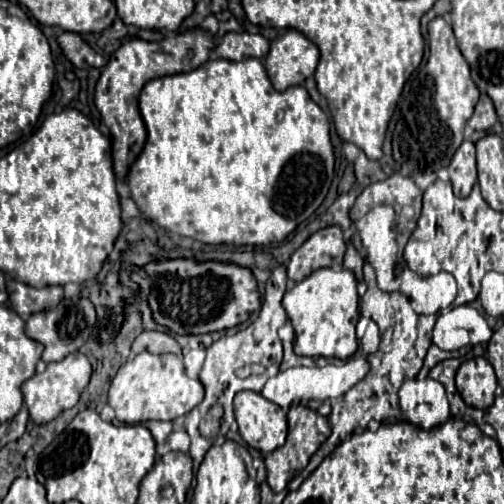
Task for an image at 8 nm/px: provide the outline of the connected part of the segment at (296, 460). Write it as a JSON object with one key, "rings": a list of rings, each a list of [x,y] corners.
{"rings":[[[297,405],[297,407],[291,407],[289,409],[289,435],[285,444],[279,449],[275,449],[271,455],[265,457],[265,465],[267,465],[267,481],[271,485],[271,489],[275,493],[283,491],[291,479],[291,472],[293,471],[293,477],[297,473],[301,473],[309,459],[315,455],[315,451],[327,441],[327,437],[331,435],[331,423],[327,417],[321,417],[317,411],[309,409],[309,407],[303,407],[303,405]]]}

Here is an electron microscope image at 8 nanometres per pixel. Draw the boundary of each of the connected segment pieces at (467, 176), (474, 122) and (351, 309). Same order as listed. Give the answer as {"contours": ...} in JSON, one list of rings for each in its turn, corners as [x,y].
{"contours":[[[[463,141],[463,145],[453,155],[449,167],[449,177],[453,185],[453,193],[457,197],[467,197],[477,183],[477,159],[475,159],[475,143]]],[[[483,93],[477,107],[475,107],[475,113],[473,117],[469,119],[469,127],[473,131],[489,131],[493,125],[497,123],[497,113],[495,113],[495,107],[491,103],[491,99]]],[[[317,269],[283,297],[283,307],[295,329],[295,353],[305,357],[347,359],[357,351],[355,325],[359,321],[357,279],[349,269]]]]}

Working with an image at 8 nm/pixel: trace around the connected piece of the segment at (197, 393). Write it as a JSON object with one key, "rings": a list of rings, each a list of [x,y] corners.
{"rings":[[[149,351],[139,353],[135,359],[127,361],[117,371],[109,387],[109,406],[115,409],[117,419],[123,423],[145,423],[149,419],[173,421],[181,415],[187,415],[201,401],[203,401],[201,381],[187,377],[183,359],[173,353],[163,355],[153,355]]]}

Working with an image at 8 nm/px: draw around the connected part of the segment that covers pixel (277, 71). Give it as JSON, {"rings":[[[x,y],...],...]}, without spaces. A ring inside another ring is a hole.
{"rings":[[[285,31],[271,43],[265,59],[269,79],[277,91],[303,85],[319,65],[319,49],[299,31]]]}

